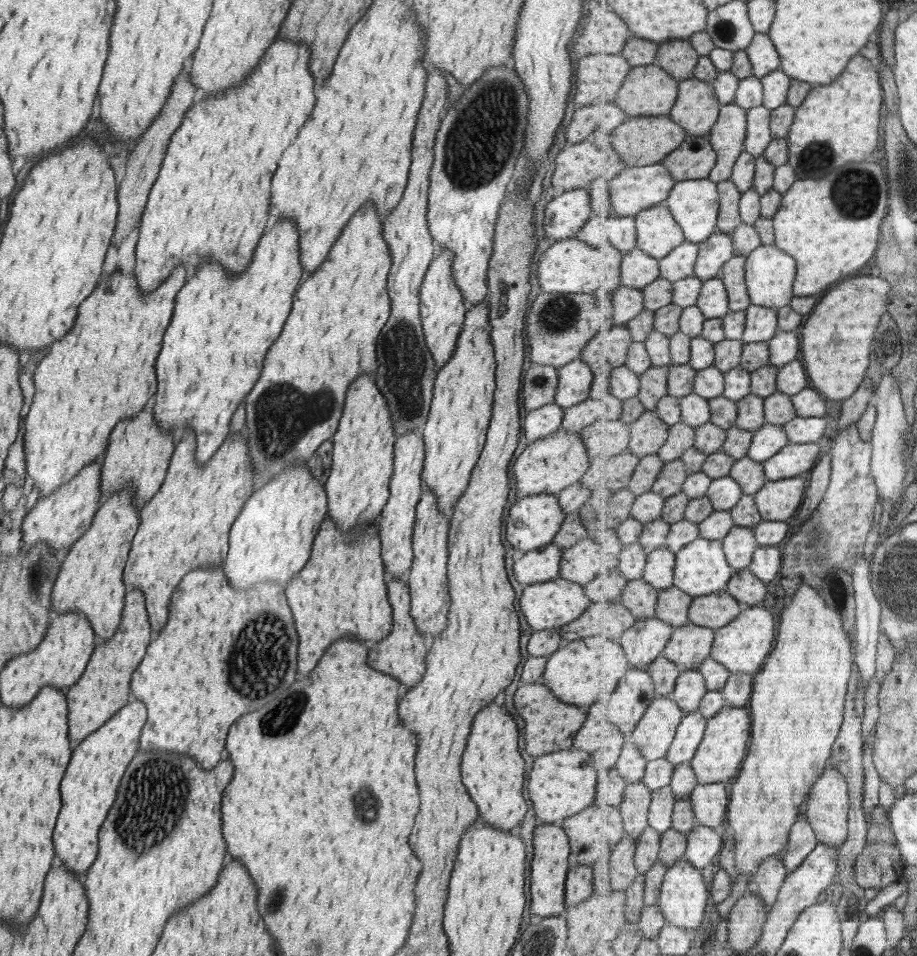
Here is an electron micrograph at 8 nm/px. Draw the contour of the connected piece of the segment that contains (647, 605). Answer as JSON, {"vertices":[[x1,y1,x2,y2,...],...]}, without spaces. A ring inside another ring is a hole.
{"vertices":[[645,577,631,580,621,601,640,619,657,617,661,603,661,589,650,584]]}

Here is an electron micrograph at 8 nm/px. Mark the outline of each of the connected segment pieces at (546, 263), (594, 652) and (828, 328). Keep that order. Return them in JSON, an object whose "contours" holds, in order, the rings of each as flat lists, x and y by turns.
{"contours":[[[575,237,550,243,538,260,538,284,542,292,568,292,568,294,608,293,617,291,623,281,625,251,617,246,590,246]],[[592,636,566,642,564,648,554,651,545,664,542,680,561,701,588,708,597,702,608,702,632,668,631,659,621,643,611,637]],[[862,276,835,285,810,314,804,328,802,359,808,368,812,385,834,401,849,400,859,393,874,367,872,352,878,326,887,313,886,304,893,284,880,276]]]}

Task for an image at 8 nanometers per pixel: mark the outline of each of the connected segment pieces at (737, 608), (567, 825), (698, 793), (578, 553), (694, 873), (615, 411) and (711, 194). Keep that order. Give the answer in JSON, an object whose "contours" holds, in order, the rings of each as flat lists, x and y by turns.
{"contours":[[[729,590,697,597,691,608,693,622,700,626,719,629,731,625,747,605]],[[590,805,581,812,566,818,562,822,569,840,571,862,577,865,593,867,596,863,611,863,614,850,628,835,627,823,620,806]],[[724,782,700,784,691,798,702,825,722,830,732,802,730,785]],[[591,535,563,551,559,576,584,586,603,572,610,574,620,566,620,552,603,551,596,546]],[[685,858,672,866,667,874,667,880,663,886,663,897,661,906,666,917,675,925,686,927,693,931,701,928,708,916,708,906,710,898,713,898,713,892,710,892,710,886,706,882,706,876,703,870,694,865,694,862]],[[607,390,595,393,584,402,565,409,562,429,580,434,596,420,618,420,625,413,625,401]],[[704,178,679,181,665,204,672,209,678,222,684,227,688,241,703,243,714,237,716,233,722,232,719,226,719,218,723,210,722,198,719,183,711,178]]]}

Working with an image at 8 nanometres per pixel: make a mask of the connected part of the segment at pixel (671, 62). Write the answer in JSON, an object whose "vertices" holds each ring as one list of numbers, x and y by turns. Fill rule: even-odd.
{"vertices":[[671,39,664,42,659,52,659,64,681,81,696,77,696,69,703,54,690,39]]}

